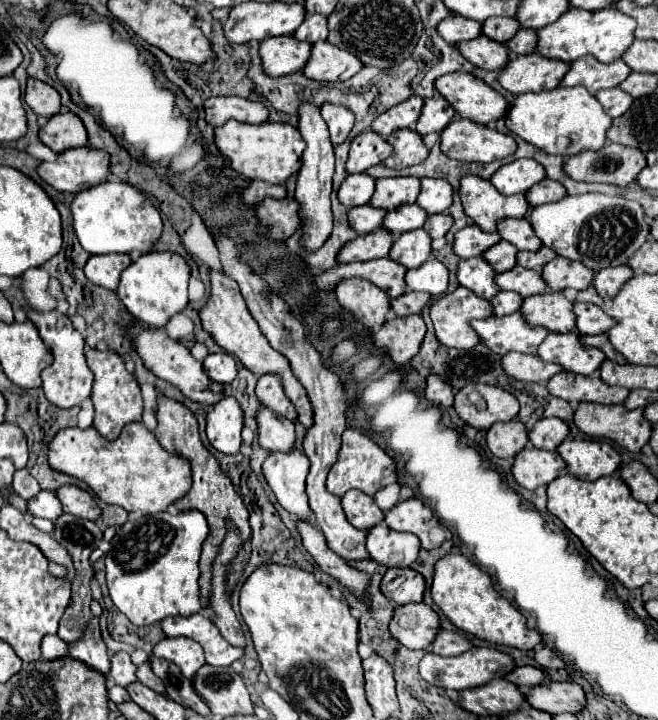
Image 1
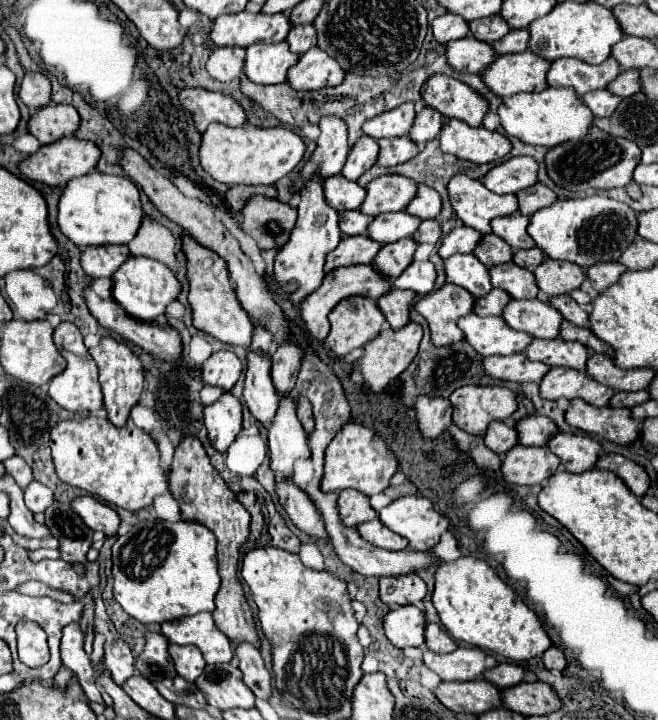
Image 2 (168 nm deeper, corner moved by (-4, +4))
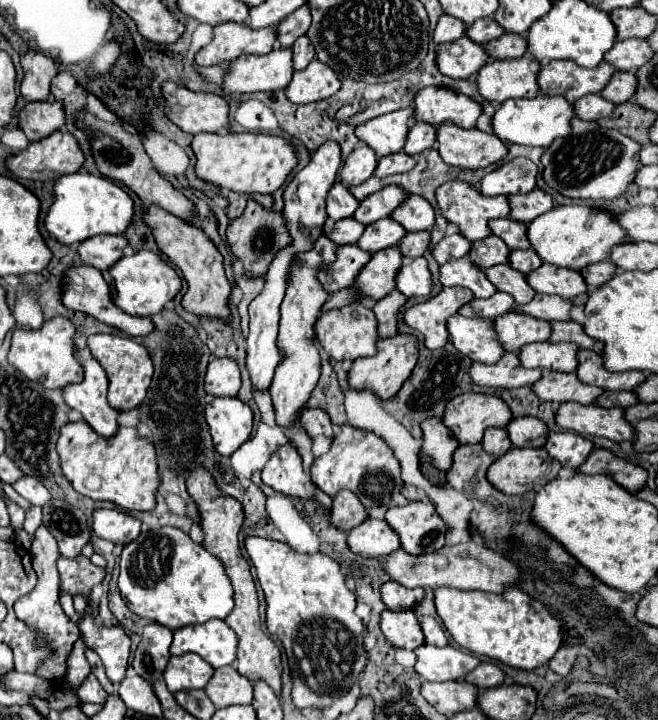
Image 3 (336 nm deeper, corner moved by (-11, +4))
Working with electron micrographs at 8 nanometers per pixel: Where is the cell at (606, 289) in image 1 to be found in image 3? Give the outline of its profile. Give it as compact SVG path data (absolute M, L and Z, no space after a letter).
M601 261L601 263L593 263L593 265L583 267L581 275L589 285L601 287L615 275L615 271L617 271L617 267L613 261Z

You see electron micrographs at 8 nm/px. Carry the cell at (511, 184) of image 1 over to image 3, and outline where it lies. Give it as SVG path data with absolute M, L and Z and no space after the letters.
M519 157L513 161L503 163L489 175L481 179L481 193L483 195L515 195L527 193L537 185L537 165L527 159Z

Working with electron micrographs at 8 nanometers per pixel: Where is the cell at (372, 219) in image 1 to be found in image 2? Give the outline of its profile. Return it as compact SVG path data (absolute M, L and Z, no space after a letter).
M344 211L340 217L340 231L342 235L366 235L366 229L374 217L364 215L360 211Z

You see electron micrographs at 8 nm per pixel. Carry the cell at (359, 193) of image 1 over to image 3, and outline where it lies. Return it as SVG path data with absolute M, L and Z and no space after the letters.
M337 181L329 195L327 195L327 215L333 219L333 221L339 221L339 219L345 219L345 217L351 217L355 213L355 209L359 207L359 199L355 199L349 189Z

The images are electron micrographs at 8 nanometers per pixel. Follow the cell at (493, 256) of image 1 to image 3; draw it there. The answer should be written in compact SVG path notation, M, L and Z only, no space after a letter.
M489 235L487 239L481 239L481 241L473 243L473 247L469 251L469 259L475 265L479 265L481 269L489 269L493 265L507 263L509 253L511 253L511 249L507 247L507 243L503 243L501 237Z

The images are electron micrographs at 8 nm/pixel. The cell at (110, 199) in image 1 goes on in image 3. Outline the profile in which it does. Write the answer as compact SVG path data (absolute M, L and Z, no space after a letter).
M77 171L75 175L63 175L55 183L55 201L45 217L45 227L57 241L73 245L95 235L125 235L133 217L135 203L121 185L103 175Z

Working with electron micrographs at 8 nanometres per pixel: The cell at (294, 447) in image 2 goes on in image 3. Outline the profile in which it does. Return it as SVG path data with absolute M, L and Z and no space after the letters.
M325 231L315 239L313 247L309 251L303 251L295 255L295 261L291 265L291 275L287 279L287 289L285 289L285 299L281 303L281 327L279 327L279 347L283 347L285 359L275 371L275 379L271 385L271 397L273 397L273 407L275 407L275 417L279 427L293 427L297 413L305 407L307 399L311 397L311 391L317 385L319 373L321 373L321 359L317 345L313 343L315 331L315 319L321 313L323 303L327 301L329 293L323 289L321 281L317 279L319 271L331 265L337 255L337 243L331 243Z

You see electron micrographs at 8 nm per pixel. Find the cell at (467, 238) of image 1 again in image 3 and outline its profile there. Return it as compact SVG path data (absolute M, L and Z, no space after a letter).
M455 233L451 237L445 237L443 241L439 241L435 247L433 247L433 257L439 265L447 263L449 259L459 259L459 257L465 257L471 249L471 241L467 237L463 237L461 233Z

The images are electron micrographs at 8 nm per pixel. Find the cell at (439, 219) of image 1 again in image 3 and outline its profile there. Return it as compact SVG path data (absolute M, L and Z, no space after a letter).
M415 231L403 237L403 243L399 243L399 249L403 251L403 257L415 259L415 257L421 257L429 249L429 241L431 241L429 231Z

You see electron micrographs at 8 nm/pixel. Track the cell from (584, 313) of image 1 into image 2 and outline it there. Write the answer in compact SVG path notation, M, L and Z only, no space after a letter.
M558 295L558 297L548 297L546 301L548 301L554 309L558 309L558 311L562 313L562 317L568 319L570 323L580 325L580 327L588 325L588 313L582 311L572 297L568 297L568 295Z

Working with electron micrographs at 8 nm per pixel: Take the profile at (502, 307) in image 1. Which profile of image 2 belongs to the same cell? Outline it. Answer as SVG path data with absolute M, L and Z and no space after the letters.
M492 289L486 297L480 297L474 301L474 313L476 315L502 315L504 307L508 305L510 297L502 289Z

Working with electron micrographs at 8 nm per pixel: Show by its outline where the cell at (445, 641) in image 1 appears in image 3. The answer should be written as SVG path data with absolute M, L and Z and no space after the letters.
M421 617L419 623L421 623L423 635L425 635L425 643L437 645L437 647L447 647L447 645L449 645L443 627L441 627L433 617Z

